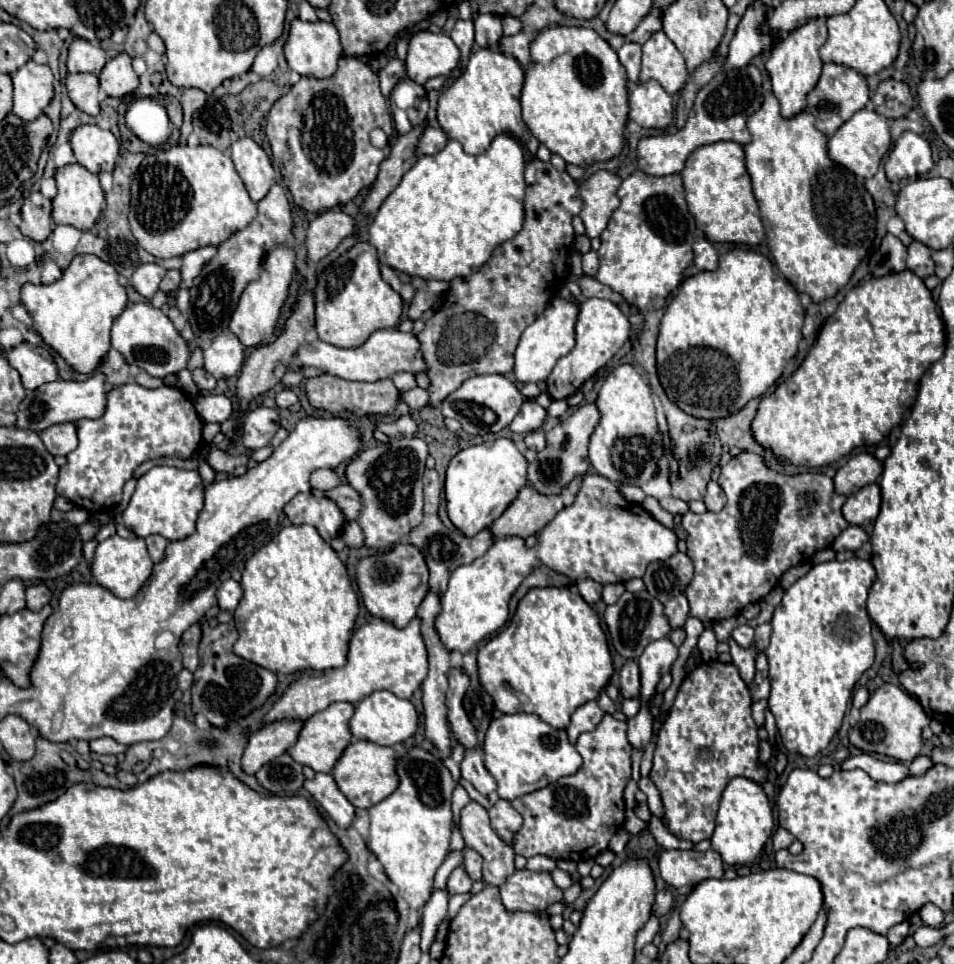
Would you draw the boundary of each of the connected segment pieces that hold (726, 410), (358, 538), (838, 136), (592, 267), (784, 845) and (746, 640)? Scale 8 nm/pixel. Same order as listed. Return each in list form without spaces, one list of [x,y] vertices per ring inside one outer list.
[[[734,249],[720,255],[716,271],[688,277],[666,307],[660,323],[656,361],[658,379],[674,405],[702,419],[722,419],[738,413],[750,399],[766,393],[782,375],[786,363],[798,353],[804,309],[796,289],[774,269],[766,255]]]
[[[348,521],[346,527],[342,529],[342,535],[340,535],[346,543],[346,547],[354,547],[354,549],[360,549],[364,545],[364,533],[360,529],[360,525],[356,521]]]
[[[860,109],[854,113],[828,141],[828,157],[840,165],[844,165],[848,171],[852,171],[858,177],[872,177],[878,171],[878,165],[886,151],[890,149],[892,139],[888,131],[888,119],[878,115],[872,109]]]
[[[594,251],[582,255],[582,271],[584,275],[594,275],[598,271],[598,255]]]
[[[778,827],[778,831],[774,833],[772,841],[774,841],[774,849],[776,849],[776,851],[778,851],[778,849],[788,849],[788,847],[792,845],[792,841],[794,841],[794,835],[792,835],[788,829]]]
[[[740,625],[732,631],[732,637],[740,647],[752,647],[754,645],[754,627],[752,625]]]

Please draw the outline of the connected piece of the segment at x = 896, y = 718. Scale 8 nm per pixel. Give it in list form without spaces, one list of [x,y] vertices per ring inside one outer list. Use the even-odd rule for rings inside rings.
[[[884,683],[870,695],[868,703],[860,709],[860,721],[850,731],[850,743],[864,753],[880,753],[910,763],[914,757],[920,755],[922,729],[928,723],[930,717],[924,713],[922,705],[916,699],[912,699],[904,689],[892,683]]]

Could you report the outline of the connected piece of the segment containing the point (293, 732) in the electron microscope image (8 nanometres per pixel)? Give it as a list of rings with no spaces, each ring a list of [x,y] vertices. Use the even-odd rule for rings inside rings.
[[[274,721],[258,729],[244,749],[242,767],[246,773],[256,773],[262,765],[286,753],[300,735],[304,721]]]

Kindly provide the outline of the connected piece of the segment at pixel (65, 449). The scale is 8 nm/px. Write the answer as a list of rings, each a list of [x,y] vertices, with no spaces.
[[[62,423],[48,427],[46,431],[40,433],[44,447],[48,449],[50,455],[68,455],[78,447],[78,437],[76,437],[76,427],[74,423]]]

